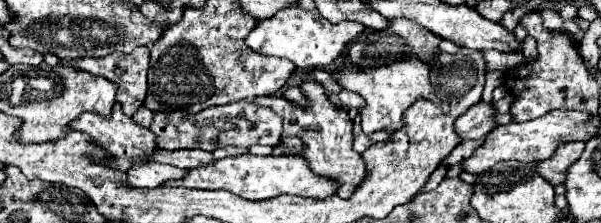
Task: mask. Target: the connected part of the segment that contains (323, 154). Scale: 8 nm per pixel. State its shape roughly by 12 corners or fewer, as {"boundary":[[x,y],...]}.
{"boundary":[[318,82],[300,86],[302,108],[286,98],[254,98],[300,136],[310,168],[338,178],[348,199],[366,178],[352,148],[352,120]]}

